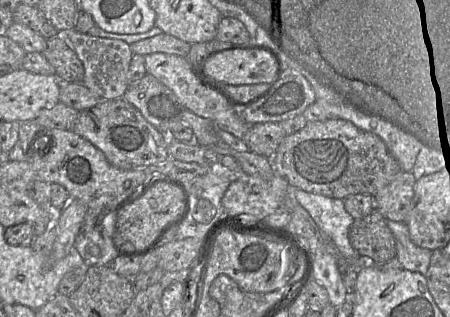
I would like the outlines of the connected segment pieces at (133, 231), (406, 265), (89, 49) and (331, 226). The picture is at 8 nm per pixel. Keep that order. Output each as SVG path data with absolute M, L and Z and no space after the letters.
M158 182L117 213L115 233L122 240L131 242L136 249L148 249L168 227L178 224L186 213L187 199L182 189L171 183Z
M387 220L396 244L396 259L404 269L423 275L429 268L432 251L417 246L410 237L408 226L403 221Z
M72 30L63 34L84 66L82 83L104 100L121 99L129 86L129 67L133 56L131 45L113 38L100 38Z
M295 187L294 196L307 210L320 231L328 236L346 259L359 259L352 247L348 231L354 219L346 211L343 199L299 190Z

